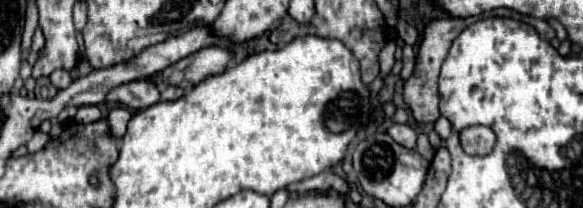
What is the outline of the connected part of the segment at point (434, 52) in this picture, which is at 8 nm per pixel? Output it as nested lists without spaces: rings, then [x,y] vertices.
[[[445,18],[445,20],[433,20],[425,26],[423,30],[423,38],[417,50],[417,64],[413,70],[413,76],[405,82],[405,90],[403,90],[403,100],[405,104],[411,108],[413,118],[421,124],[427,122],[435,122],[439,118],[439,90],[437,90],[437,80],[439,80],[439,70],[441,64],[449,52],[451,42],[461,34],[461,30],[471,24],[475,18]]]

